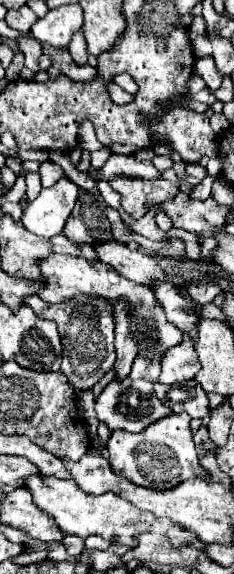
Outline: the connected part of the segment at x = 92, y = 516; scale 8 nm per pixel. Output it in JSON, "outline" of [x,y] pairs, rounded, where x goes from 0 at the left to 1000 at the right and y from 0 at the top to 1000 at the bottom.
{"outline":[[[132,831],[132,838],[115,838],[115,852],[141,859],[141,869],[167,880],[167,887],[226,897],[226,904],[244,908],[244,915],[261,918],[269,929],[312,929],[312,932],[338,932],[338,936],[423,932],[483,949],[585,953],[585,932],[594,929],[684,925],[688,932],[722,936],[731,949],[748,949],[748,953],[816,949],[833,956],[868,956],[868,960],[885,956],[885,949],[859,946],[833,929],[799,925],[765,911],[748,911],[714,901],[662,901],[637,890],[603,890],[577,880],[526,873],[517,866],[491,866],[483,859],[372,862],[303,834],[269,838],[269,834],[244,834],[244,831]]]}

